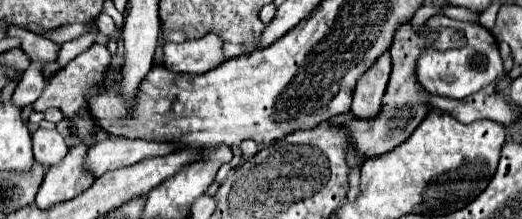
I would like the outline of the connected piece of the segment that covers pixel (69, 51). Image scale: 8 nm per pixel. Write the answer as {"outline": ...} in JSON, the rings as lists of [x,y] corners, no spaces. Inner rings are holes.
{"outline":[[[90,32],[90,34],[86,34],[86,36],[80,36],[80,38],[72,40],[72,42],[62,44],[62,46],[60,46],[60,52],[58,52],[58,60],[56,60],[58,66],[64,68],[70,60],[74,60],[80,52],[88,50],[92,44],[94,44],[94,32]]]}

